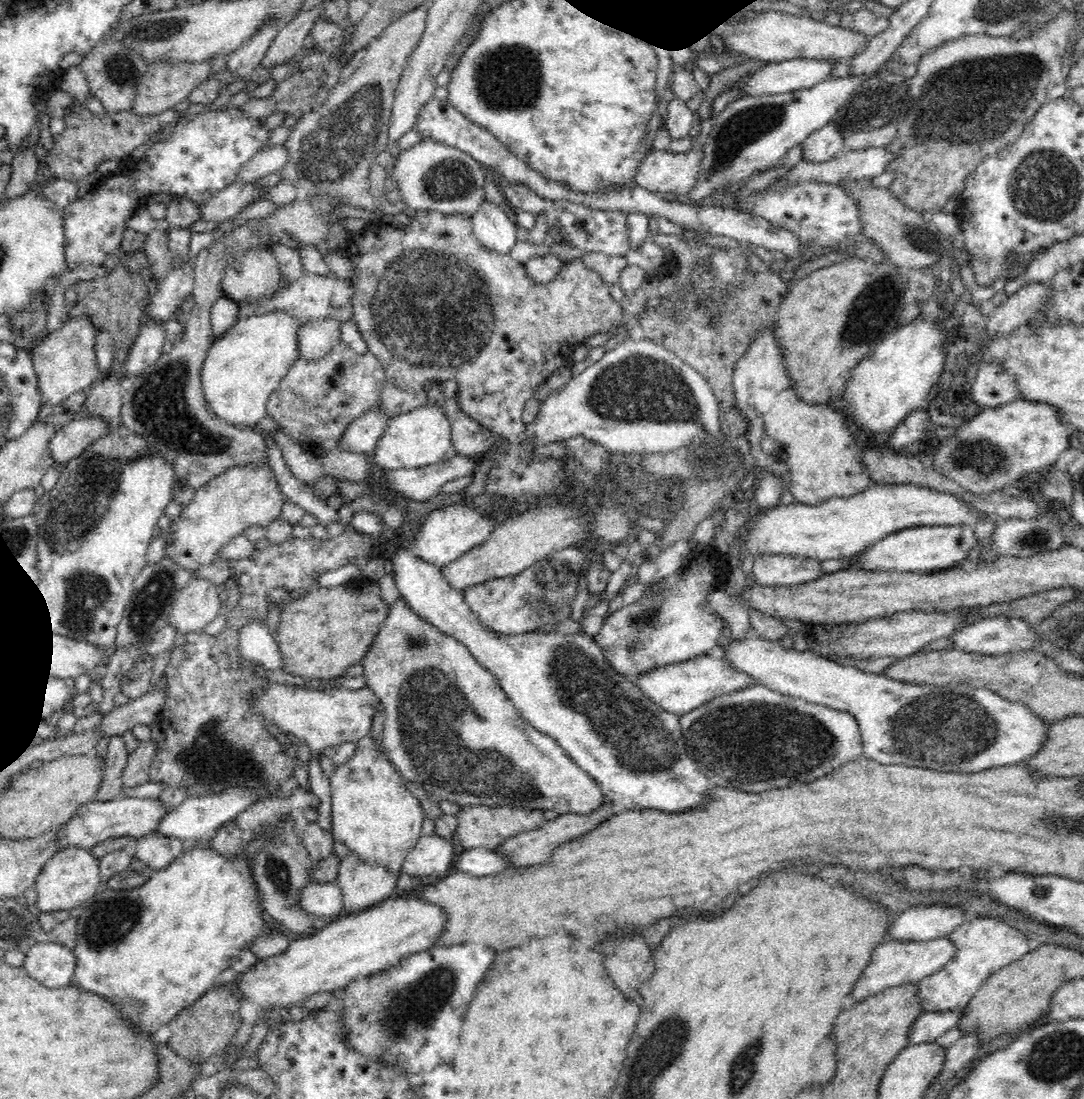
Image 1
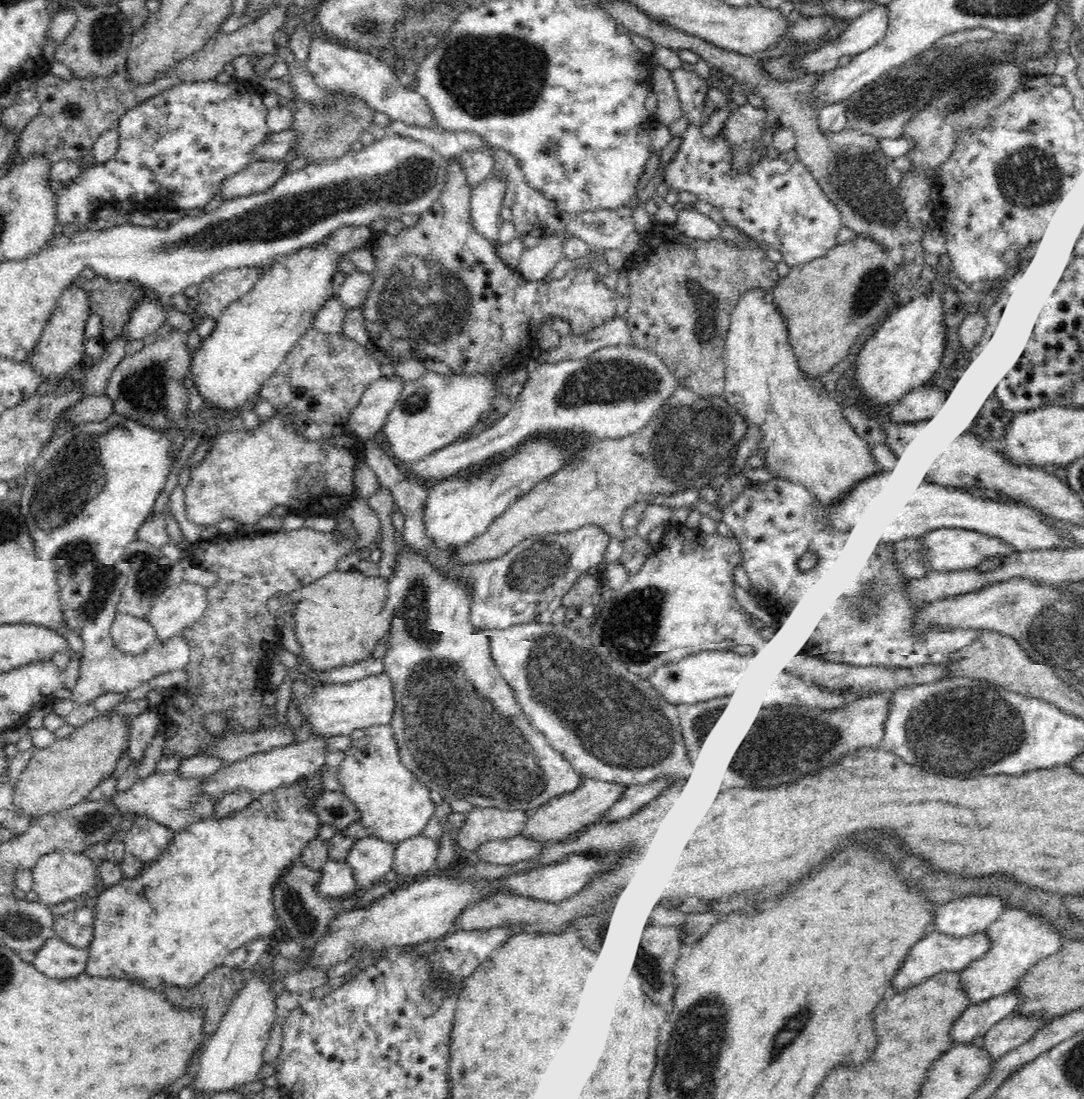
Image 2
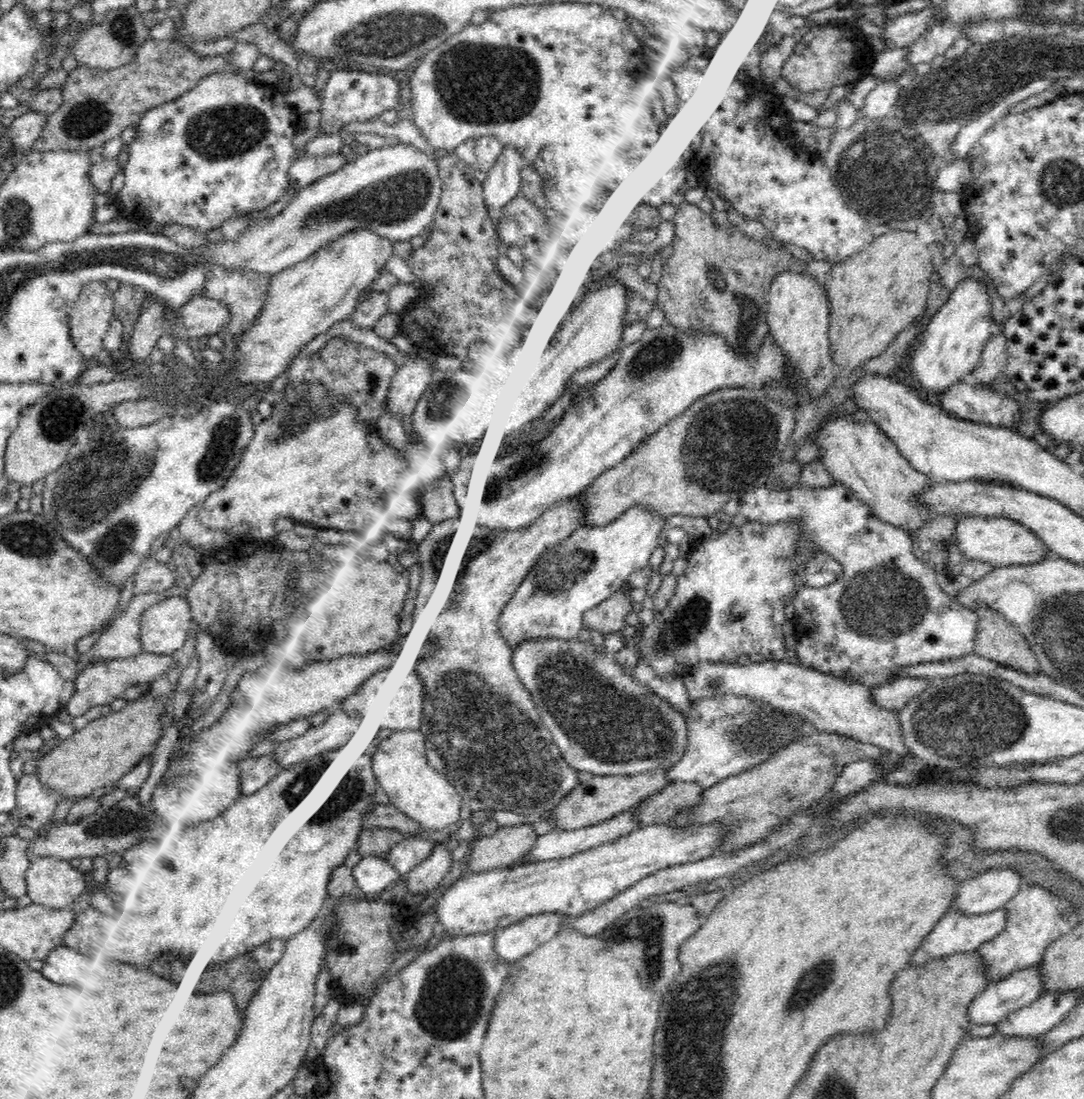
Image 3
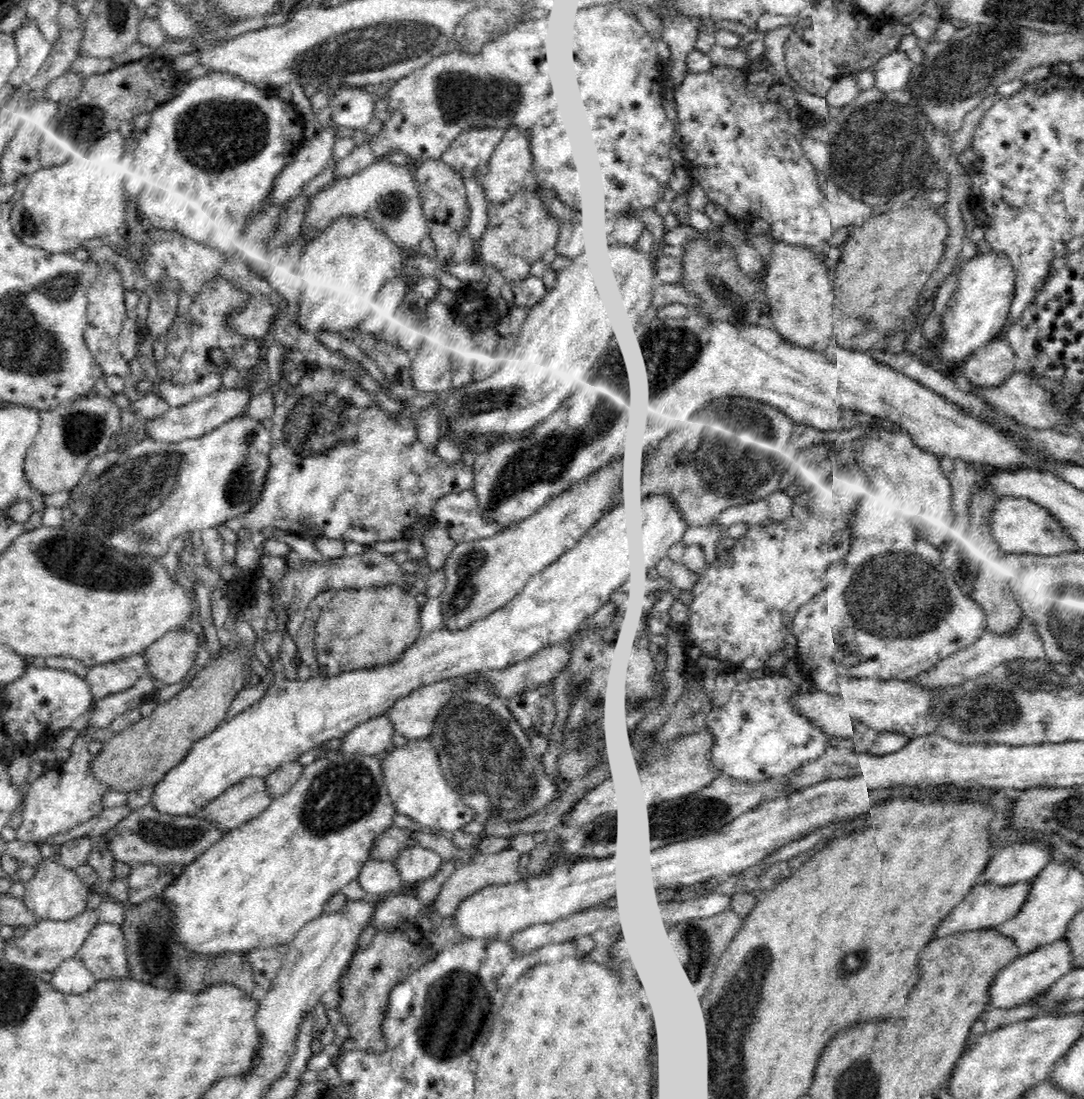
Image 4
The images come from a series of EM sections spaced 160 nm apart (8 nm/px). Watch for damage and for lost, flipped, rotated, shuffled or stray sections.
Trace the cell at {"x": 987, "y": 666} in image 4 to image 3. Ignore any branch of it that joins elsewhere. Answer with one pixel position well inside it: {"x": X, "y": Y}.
{"x": 894, "y": 696}

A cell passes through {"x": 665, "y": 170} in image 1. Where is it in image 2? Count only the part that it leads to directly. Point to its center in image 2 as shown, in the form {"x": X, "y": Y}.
{"x": 779, "y": 202}

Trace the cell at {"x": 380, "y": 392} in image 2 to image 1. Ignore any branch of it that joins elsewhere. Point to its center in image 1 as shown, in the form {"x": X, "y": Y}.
{"x": 360, "y": 437}

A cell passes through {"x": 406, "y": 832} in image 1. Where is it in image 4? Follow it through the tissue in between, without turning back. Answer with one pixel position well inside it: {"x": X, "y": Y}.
{"x": 415, "y": 782}

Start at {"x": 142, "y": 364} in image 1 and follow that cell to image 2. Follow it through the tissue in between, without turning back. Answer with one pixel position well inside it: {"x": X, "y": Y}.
{"x": 149, "y": 316}

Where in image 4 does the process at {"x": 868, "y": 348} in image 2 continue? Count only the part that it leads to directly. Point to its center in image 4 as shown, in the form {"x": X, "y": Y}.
{"x": 979, "y": 311}

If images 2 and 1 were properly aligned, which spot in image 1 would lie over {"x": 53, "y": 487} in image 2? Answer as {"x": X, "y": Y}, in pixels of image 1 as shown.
{"x": 79, "y": 498}

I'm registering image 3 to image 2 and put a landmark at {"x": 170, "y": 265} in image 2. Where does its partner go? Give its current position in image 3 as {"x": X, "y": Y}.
{"x": 181, "y": 275}

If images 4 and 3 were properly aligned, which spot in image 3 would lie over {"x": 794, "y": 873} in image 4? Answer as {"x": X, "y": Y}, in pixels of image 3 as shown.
{"x": 781, "y": 859}

